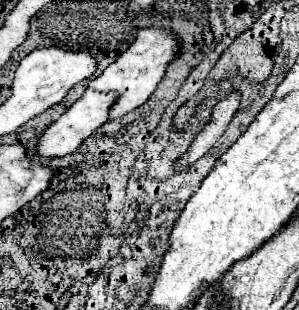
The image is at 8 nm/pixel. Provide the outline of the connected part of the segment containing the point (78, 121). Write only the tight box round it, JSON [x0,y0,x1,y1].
[36,90,116,158]

